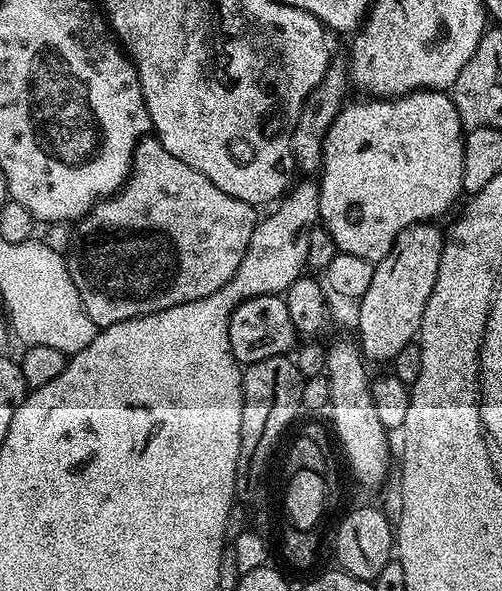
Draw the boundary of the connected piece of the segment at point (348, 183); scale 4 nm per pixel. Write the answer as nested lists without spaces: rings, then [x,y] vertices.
[[[416,89],[414,93],[406,93],[404,97],[392,99],[361,99],[358,105],[346,104],[341,114],[331,123],[325,136],[325,154],[321,160],[323,168],[319,173],[321,194],[319,195],[319,221],[324,229],[329,232],[331,239],[337,244],[340,252],[355,255],[359,259],[367,259],[374,263],[382,261],[391,251],[395,239],[407,227],[432,222],[433,217],[441,217],[457,201],[457,196],[463,193],[463,147],[465,146],[465,133],[459,119],[459,111],[455,107],[452,96],[439,89]]]

